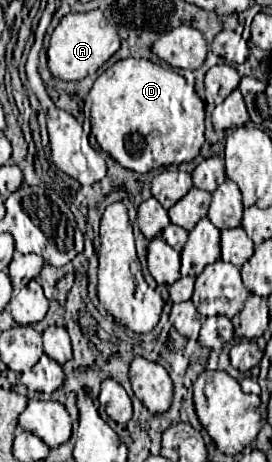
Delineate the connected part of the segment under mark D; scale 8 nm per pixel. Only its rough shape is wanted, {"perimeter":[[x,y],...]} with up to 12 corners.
{"perimeter":[[125,58],[97,76],[91,132],[133,172],[191,162],[203,100]]}

